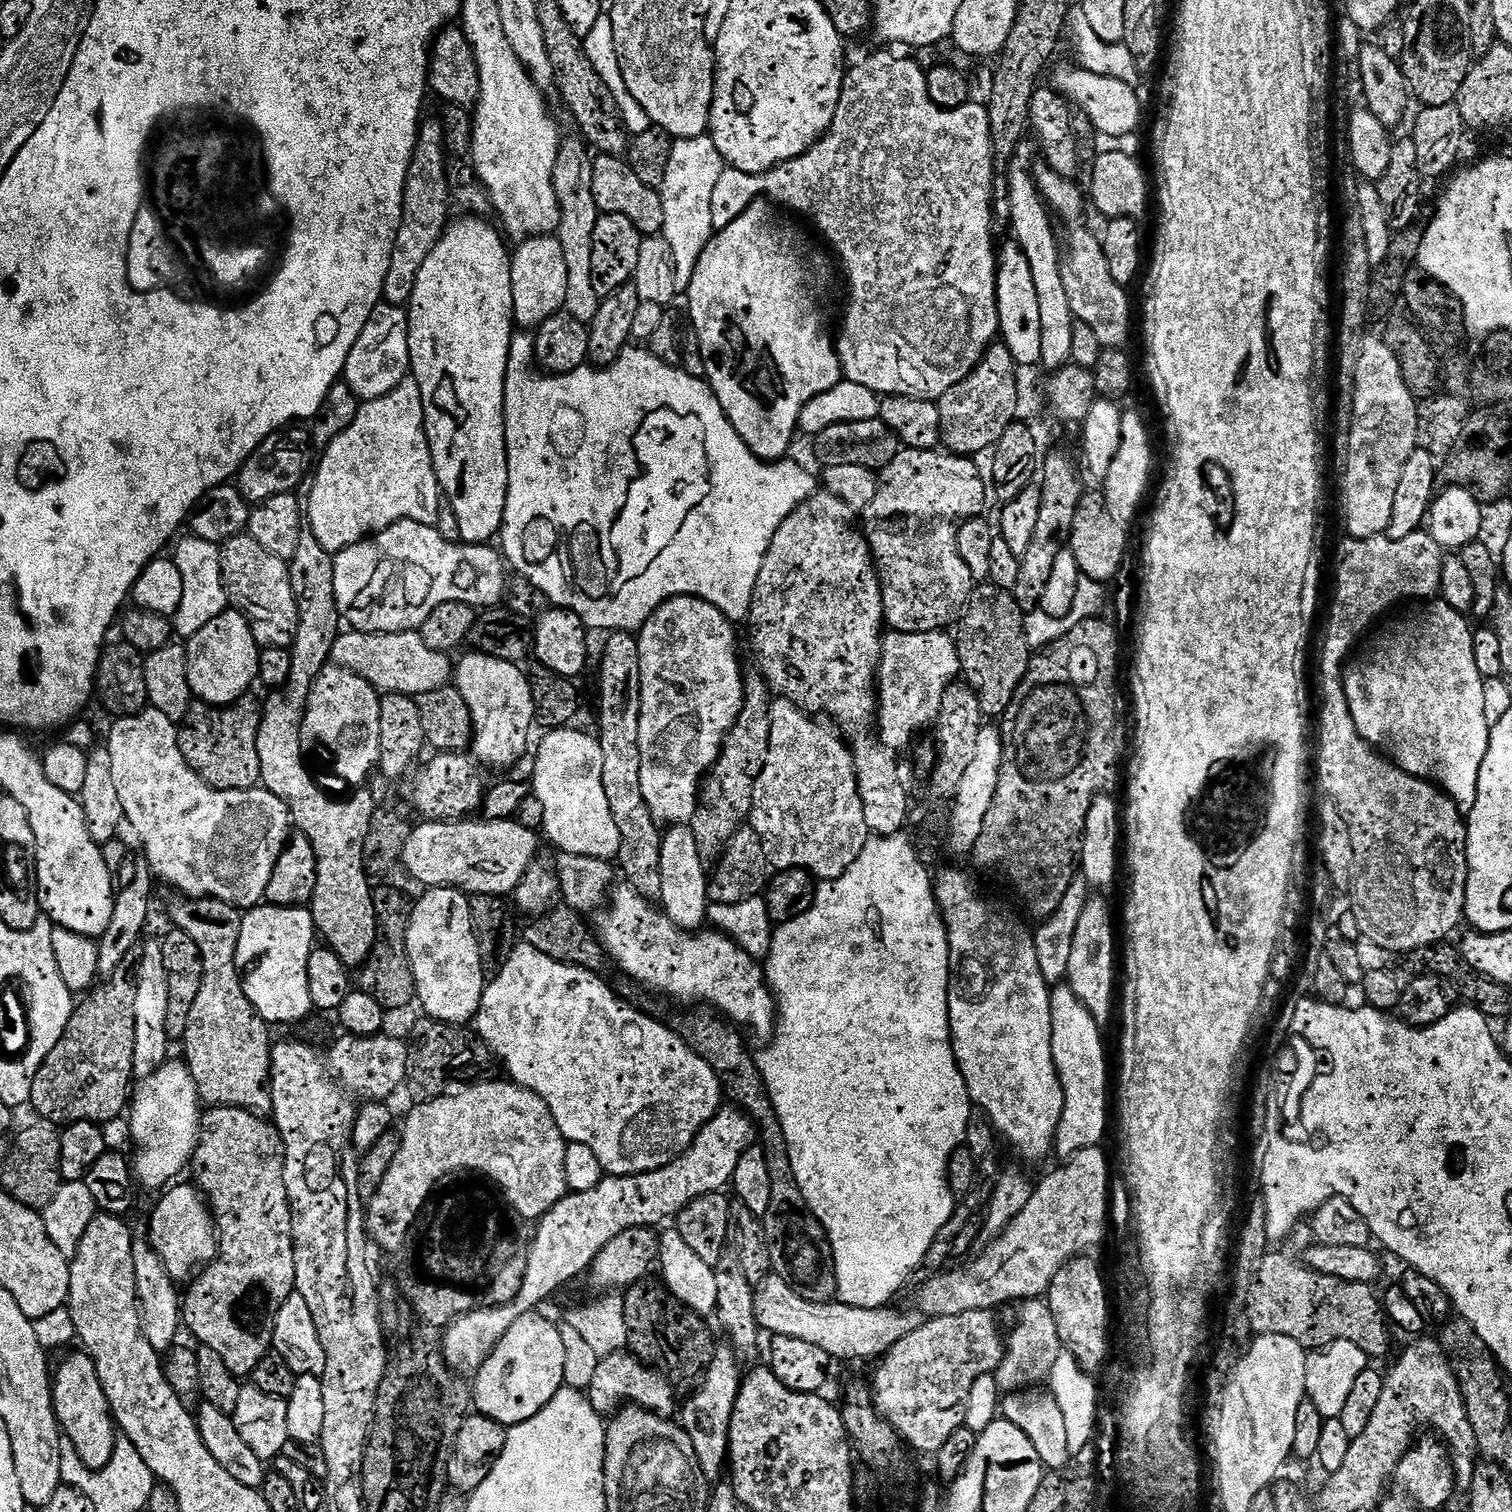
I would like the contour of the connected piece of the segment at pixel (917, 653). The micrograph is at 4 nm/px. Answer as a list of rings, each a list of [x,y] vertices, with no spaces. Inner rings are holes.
[[[887,631],[881,639],[880,665],[877,668],[879,731],[883,735],[892,734],[908,740],[937,723],[945,690],[961,675],[960,656],[955,639],[947,631]]]

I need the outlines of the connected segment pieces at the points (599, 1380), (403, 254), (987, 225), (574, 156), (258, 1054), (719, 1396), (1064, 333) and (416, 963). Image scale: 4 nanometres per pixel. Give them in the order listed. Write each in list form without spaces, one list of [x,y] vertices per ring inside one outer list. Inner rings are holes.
[[[623,1350],[601,1359],[594,1370],[594,1382],[587,1389],[586,1395],[594,1410],[601,1414],[615,1413],[627,1402],[629,1405],[644,1408],[647,1412],[672,1418],[678,1412],[678,1404],[675,1404],[676,1392],[677,1389],[664,1377],[663,1372],[642,1363],[638,1357]]]
[[[439,119],[427,120],[421,123],[420,131],[415,133],[410,170],[404,174],[404,209],[398,221],[394,250],[388,253],[386,282],[382,286],[382,300],[386,304],[407,305],[414,294],[414,282],[418,282],[418,270],[422,270],[422,262],[426,262],[430,250],[434,250],[440,235],[450,223],[446,178],[449,157],[446,155],[443,126]]]
[[[868,56],[861,64],[847,69],[844,74],[844,85],[838,102],[838,110],[834,114],[834,122],[830,122],[827,132],[812,149],[798,158],[777,164],[769,172],[743,172],[731,166],[725,167],[714,194],[711,195],[710,211],[713,226],[716,230],[730,226],[734,218],[738,218],[758,199],[767,198],[777,205],[785,204],[792,212],[805,216],[822,235],[828,239],[830,247],[836,251],[840,264],[844,267],[844,276],[848,279],[848,305],[844,308],[844,321],[840,324],[840,336],[835,337],[836,353],[840,359],[840,371],[843,379],[858,382],[858,386],[866,386],[884,396],[913,396],[923,400],[939,401],[958,382],[962,382],[973,372],[984,359],[989,346],[1000,336],[1000,315],[996,305],[996,270],[998,252],[992,249],[992,186],[997,177],[996,165],[992,155],[992,135],[990,134],[990,118],[987,107],[983,103],[969,102],[961,108],[946,110],[939,108],[930,98],[930,90],[926,90],[926,72],[912,60],[903,60],[900,56]],[[950,290],[948,300],[926,300],[934,294]],[[940,304],[938,314],[932,308]],[[914,320],[932,322],[932,354],[920,356],[918,350],[910,348],[910,336],[914,332]]]
[[[565,139],[561,143],[560,153],[556,159],[552,175],[552,185],[560,203],[558,239],[562,246],[562,254],[566,254],[564,311],[568,315],[578,318],[578,322],[589,325],[592,323],[594,314],[598,314],[598,306],[602,299],[594,290],[594,274],[590,270],[590,262],[594,258],[594,242],[592,241],[594,226],[602,213],[594,202],[594,190],[592,189],[593,157],[588,156],[589,149],[579,139],[576,140]]]
[[[176,899],[180,900],[174,901],[168,908],[169,914],[172,915],[171,923],[186,934],[190,934],[190,938],[194,938],[194,946],[198,946],[198,954],[202,954],[202,990],[198,990],[198,998],[194,998],[194,1006],[190,1006],[190,1018],[186,1022],[186,1034],[182,1041],[185,1056],[183,1059],[194,1078],[200,1099],[205,1105],[244,1108],[247,1112],[255,1112],[257,1116],[267,1117],[272,1110],[270,1075],[274,1044],[273,1041],[268,1041],[269,1025],[265,1024],[264,1019],[254,1010],[250,998],[246,998],[242,972],[236,966],[241,909],[235,904],[227,904],[221,900]]]
[[[717,1347],[708,1363],[708,1369],[695,1385],[696,1393],[682,1404],[678,1412],[678,1423],[684,1430],[687,1447],[696,1461],[701,1477],[708,1482],[721,1479],[720,1471],[725,1471],[728,1459],[730,1418],[734,1414],[742,1379],[742,1371],[736,1365],[735,1358],[737,1359],[731,1347]]]
[[[1013,163],[1008,169],[1008,197],[1010,198],[1010,231],[1013,232],[1015,243],[1026,254],[1026,262],[1030,262],[1030,274],[1034,274],[1034,291],[1038,294],[1038,310],[1042,317],[1042,354],[1040,364],[1048,370],[1063,368],[1072,359],[1070,346],[1074,326],[1077,321],[1070,310],[1070,298],[1066,298],[1066,286],[1062,286],[1062,248],[1056,245],[1056,232],[1052,229],[1050,209],[1040,195],[1036,185],[1036,177],[1020,165]]]
[[[429,888],[423,894],[425,896],[420,901],[415,901],[404,939],[408,964],[416,983],[416,1000],[424,1007],[425,1017],[444,1026],[464,1026],[480,1009],[480,999],[486,983],[486,969],[478,954],[476,931],[472,925],[472,905],[469,897],[458,888]]]

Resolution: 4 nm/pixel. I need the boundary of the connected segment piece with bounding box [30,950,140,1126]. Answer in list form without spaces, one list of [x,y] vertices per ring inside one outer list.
[[[133,950],[122,958],[122,962],[112,976],[99,986],[93,987],[83,997],[84,1000],[72,1009],[72,1017],[54,1050],[42,1062],[42,1066],[32,1079],[31,1107],[36,1107],[36,1116],[49,1120],[57,1126],[67,1126],[74,1122],[94,1122],[108,1126],[111,1120],[125,1115],[130,1104],[130,1093],[134,1088],[134,994],[136,993],[136,969],[140,962],[140,952]]]

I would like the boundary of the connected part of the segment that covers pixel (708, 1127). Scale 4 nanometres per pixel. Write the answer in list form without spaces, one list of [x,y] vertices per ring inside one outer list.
[[[721,1106],[714,1114],[714,1118],[710,1118],[710,1122],[702,1126],[702,1130],[694,1138],[689,1148],[679,1153],[666,1166],[637,1176],[605,1175],[598,1182],[598,1186],[594,1186],[594,1190],[569,1191],[549,1212],[540,1217],[535,1225],[537,1228],[536,1233],[532,1236],[532,1245],[529,1246],[528,1252],[526,1251],[522,1286],[518,1294],[514,1294],[512,1301],[503,1304],[500,1308],[480,1306],[477,1312],[466,1314],[464,1312],[456,1316],[452,1323],[443,1329],[442,1355],[449,1368],[457,1374],[479,1372],[486,1358],[496,1349],[498,1342],[506,1334],[506,1330],[510,1330],[510,1326],[514,1326],[518,1318],[539,1309],[541,1307],[539,1304],[543,1300],[550,1299],[559,1288],[564,1287],[570,1280],[576,1279],[584,1270],[586,1272],[591,1269],[595,1257],[618,1234],[631,1228],[655,1229],[656,1224],[662,1223],[663,1220],[671,1221],[675,1218],[686,1206],[690,1206],[690,1202],[694,1202],[694,1198],[724,1192],[731,1185],[734,1170],[738,1170],[738,1158],[742,1158],[742,1154],[746,1154],[746,1150],[753,1147],[753,1144],[754,1125],[752,1121],[735,1106]]]

